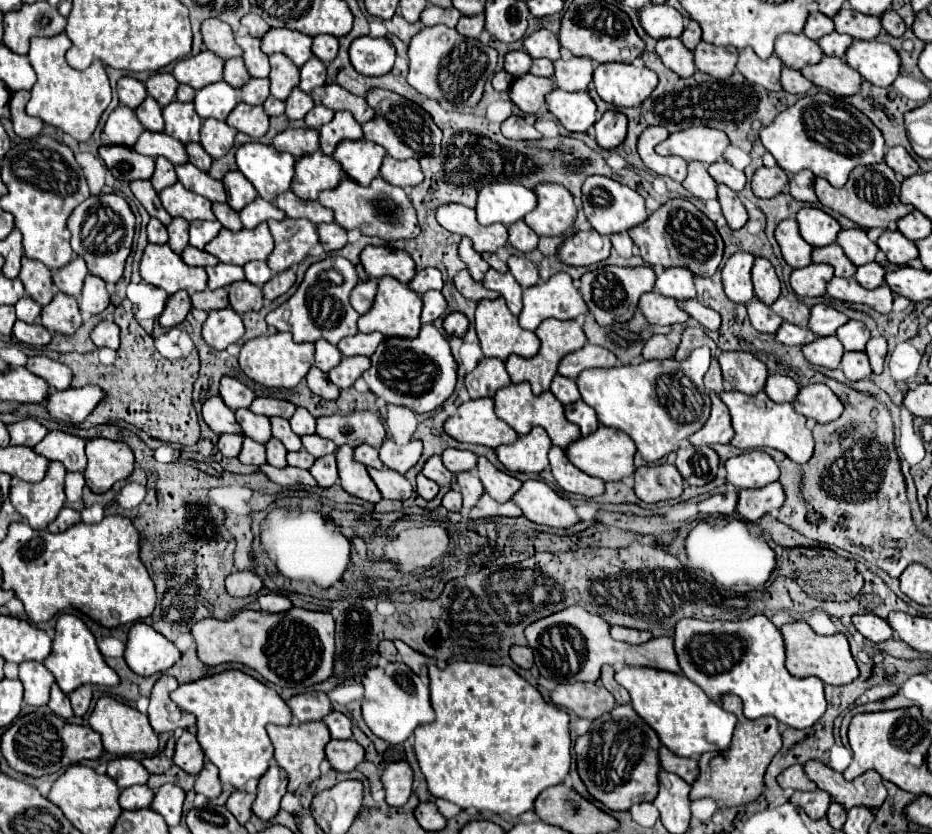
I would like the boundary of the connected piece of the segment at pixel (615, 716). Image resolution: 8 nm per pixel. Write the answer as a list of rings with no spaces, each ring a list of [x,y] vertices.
[[[617,706],[593,720],[587,734],[575,742],[577,772],[587,792],[609,810],[629,810],[637,802],[651,802],[657,796],[657,750],[661,742],[653,728],[639,718],[631,706]]]

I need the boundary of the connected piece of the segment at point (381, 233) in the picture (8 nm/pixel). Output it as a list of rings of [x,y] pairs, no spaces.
[[[377,176],[369,186],[359,186],[357,182],[345,178],[337,188],[319,192],[319,204],[331,208],[335,212],[335,222],[347,232],[359,230],[365,236],[377,236],[385,242],[419,236],[419,224],[411,200],[403,188],[387,184],[381,176]]]

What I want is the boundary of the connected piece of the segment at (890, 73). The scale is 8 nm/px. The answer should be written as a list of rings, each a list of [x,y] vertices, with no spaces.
[[[853,40],[845,52],[845,62],[875,86],[891,86],[899,74],[901,60],[889,44],[877,40]]]

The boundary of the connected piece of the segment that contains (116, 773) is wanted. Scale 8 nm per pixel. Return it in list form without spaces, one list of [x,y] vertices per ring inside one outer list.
[[[121,756],[109,762],[107,774],[115,780],[115,784],[123,790],[135,784],[147,784],[149,772],[143,768],[143,764],[131,756]]]

